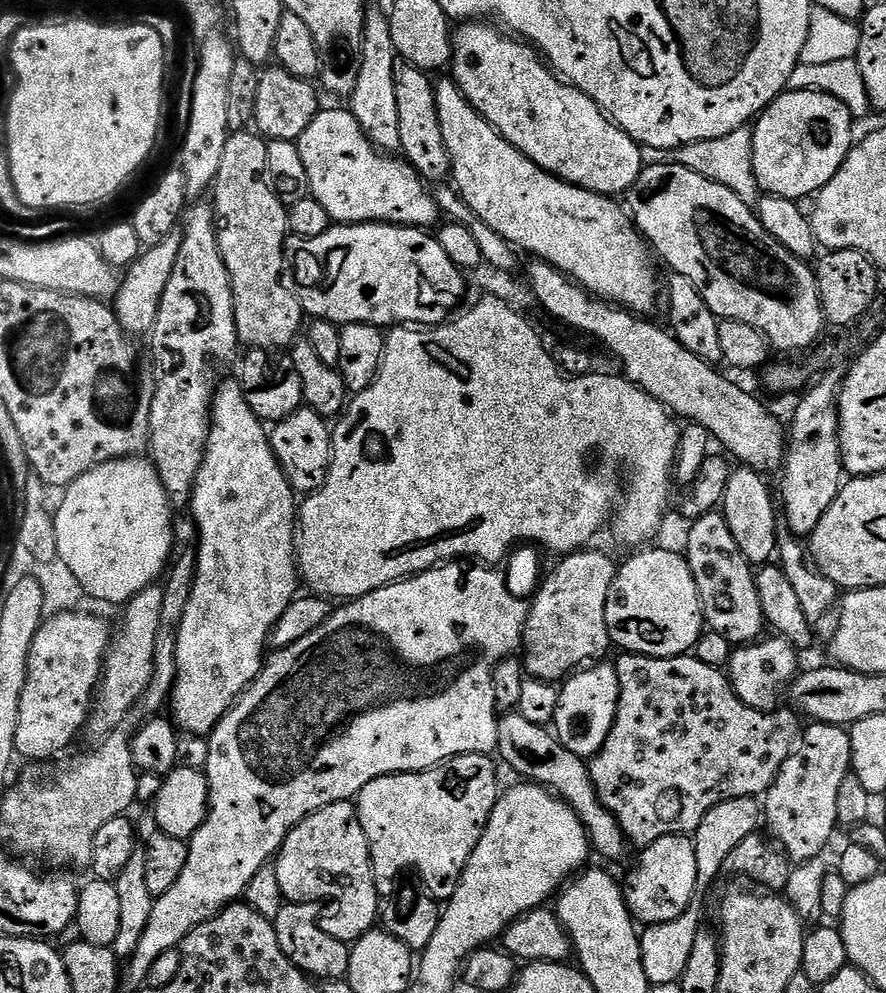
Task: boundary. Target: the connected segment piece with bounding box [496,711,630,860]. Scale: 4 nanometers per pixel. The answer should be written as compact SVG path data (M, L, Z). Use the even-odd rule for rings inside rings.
M518 711L505 712L498 719L496 752L501 761L504 759L520 775L517 777L547 788L566 801L583 822L595 851L597 848L608 860L620 860L627 854L629 841L625 840L614 816L606 810L606 806L602 806L588 773L588 764L581 757L570 754L570 750L566 750L566 746L562 746L562 742L548 728L534 726L534 722L522 718Z

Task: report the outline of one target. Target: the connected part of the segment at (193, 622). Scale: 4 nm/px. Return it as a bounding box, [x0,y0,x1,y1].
[170,379,298,738]

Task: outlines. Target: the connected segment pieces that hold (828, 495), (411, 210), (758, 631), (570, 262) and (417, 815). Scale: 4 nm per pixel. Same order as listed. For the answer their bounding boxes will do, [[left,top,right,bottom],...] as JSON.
[[778,371,846,538],[298,107,441,229],[683,510,766,645],[434,78,656,314],[355,754,498,902]]

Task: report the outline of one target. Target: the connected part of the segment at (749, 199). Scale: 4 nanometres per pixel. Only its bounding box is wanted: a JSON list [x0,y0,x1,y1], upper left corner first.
[640,127,762,206]

